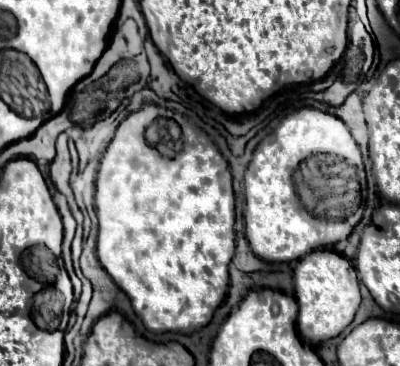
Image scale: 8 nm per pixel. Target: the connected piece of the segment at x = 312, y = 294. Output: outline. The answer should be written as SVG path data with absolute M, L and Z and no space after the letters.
M318 249L302 257L294 267L294 293L298 301L298 331L300 337L312 345L318 345L340 335L354 319L360 305L360 287L356 269L350 259L338 255L332 249Z

